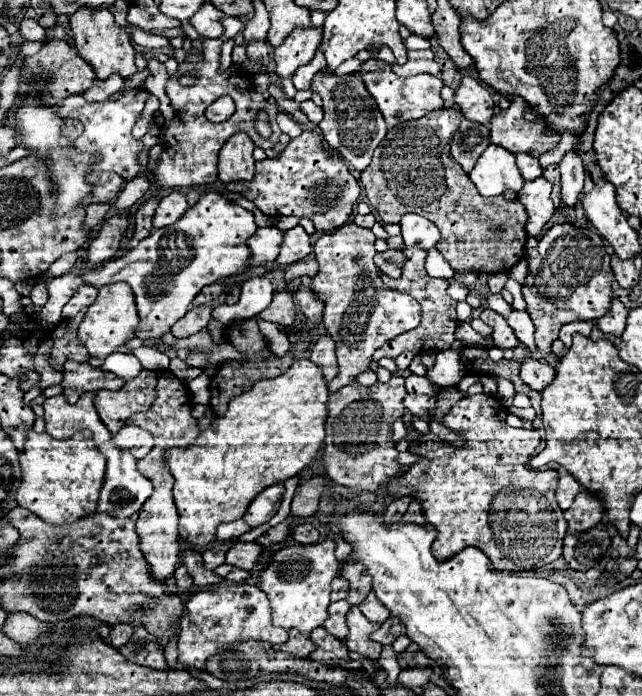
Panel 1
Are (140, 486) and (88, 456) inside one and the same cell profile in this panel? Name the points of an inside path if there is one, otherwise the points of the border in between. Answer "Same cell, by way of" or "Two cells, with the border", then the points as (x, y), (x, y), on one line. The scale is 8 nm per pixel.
Two cells, with the border (96, 512), (100, 486), (103, 484), (106, 473), (106, 457), (99, 451), (98, 446)

